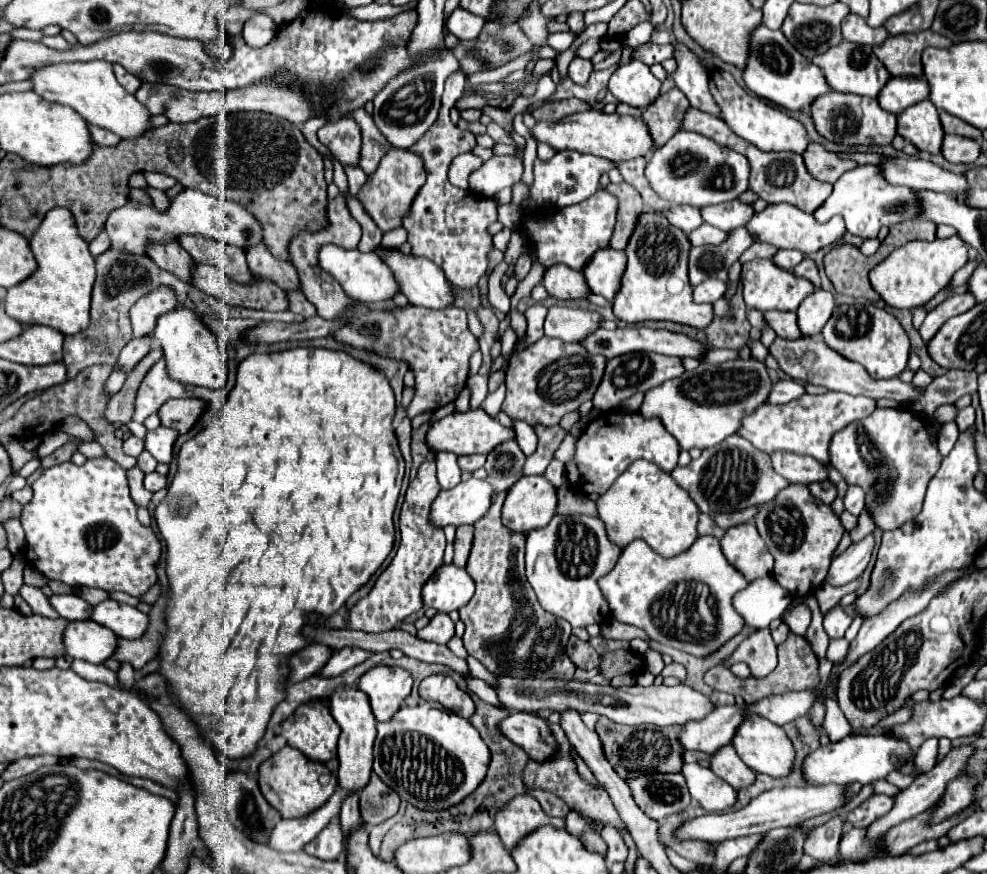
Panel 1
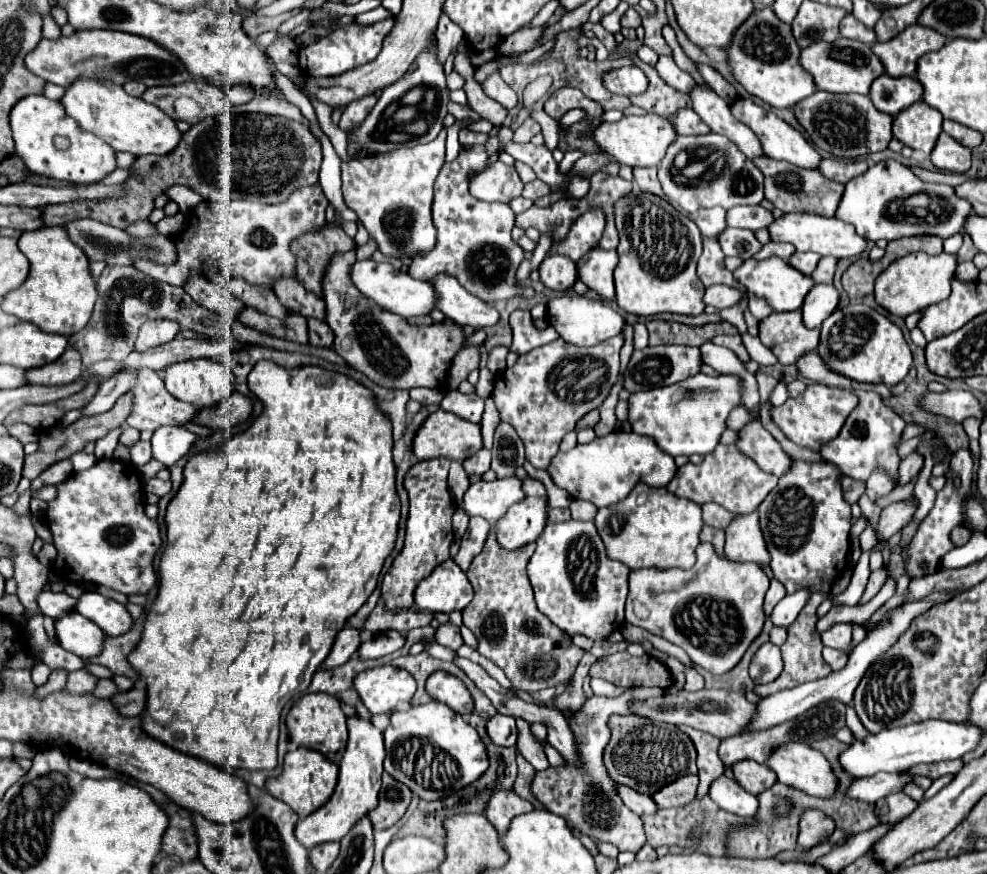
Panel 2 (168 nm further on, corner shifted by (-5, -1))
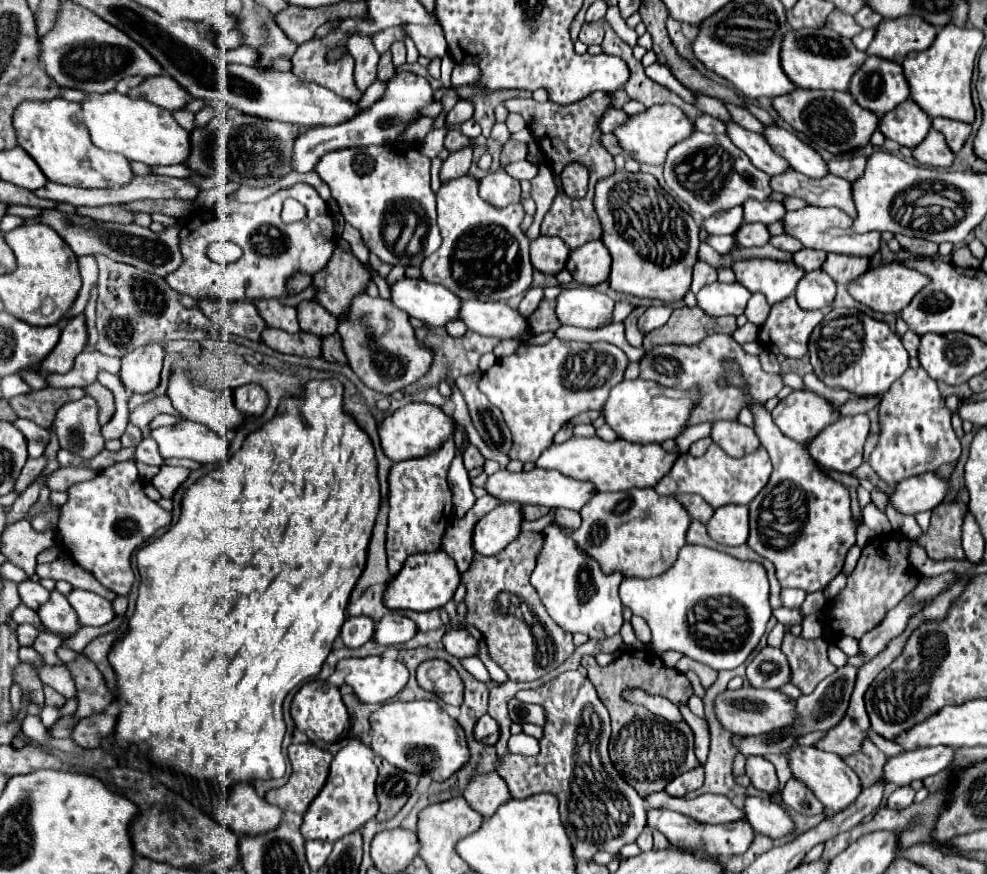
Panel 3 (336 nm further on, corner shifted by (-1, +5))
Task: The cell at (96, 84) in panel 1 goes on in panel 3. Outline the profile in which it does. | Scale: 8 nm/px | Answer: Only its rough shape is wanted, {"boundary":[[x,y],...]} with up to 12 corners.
{"boundary":[[87,94],[97,148],[147,166],[183,164],[189,132],[169,110]]}

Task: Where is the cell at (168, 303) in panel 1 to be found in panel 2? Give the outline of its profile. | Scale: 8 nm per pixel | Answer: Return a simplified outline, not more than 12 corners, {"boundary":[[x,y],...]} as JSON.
{"boundary":[[149,320],[139,328],[135,350],[165,344],[181,328],[173,320]]}

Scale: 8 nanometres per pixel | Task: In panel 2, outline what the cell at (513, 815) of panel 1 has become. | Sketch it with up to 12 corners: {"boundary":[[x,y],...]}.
{"boundary":[[513,790],[489,800],[487,820],[505,834],[515,816],[535,806]]}

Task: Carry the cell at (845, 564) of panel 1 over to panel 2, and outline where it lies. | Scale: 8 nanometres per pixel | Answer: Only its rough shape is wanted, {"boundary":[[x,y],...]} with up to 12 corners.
{"boundary":[[895,502],[879,516],[879,544],[905,528],[915,514],[911,502]]}

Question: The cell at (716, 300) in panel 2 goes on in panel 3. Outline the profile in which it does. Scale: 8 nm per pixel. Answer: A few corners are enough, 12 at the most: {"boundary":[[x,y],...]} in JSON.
{"boundary":[[713,282],[697,294],[707,316],[741,316],[751,292]]}

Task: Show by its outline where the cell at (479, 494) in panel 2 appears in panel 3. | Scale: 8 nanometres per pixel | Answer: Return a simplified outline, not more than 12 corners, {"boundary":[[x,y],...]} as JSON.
{"boundary":[[499,470],[491,496],[547,508],[581,508],[593,482],[559,470]]}

